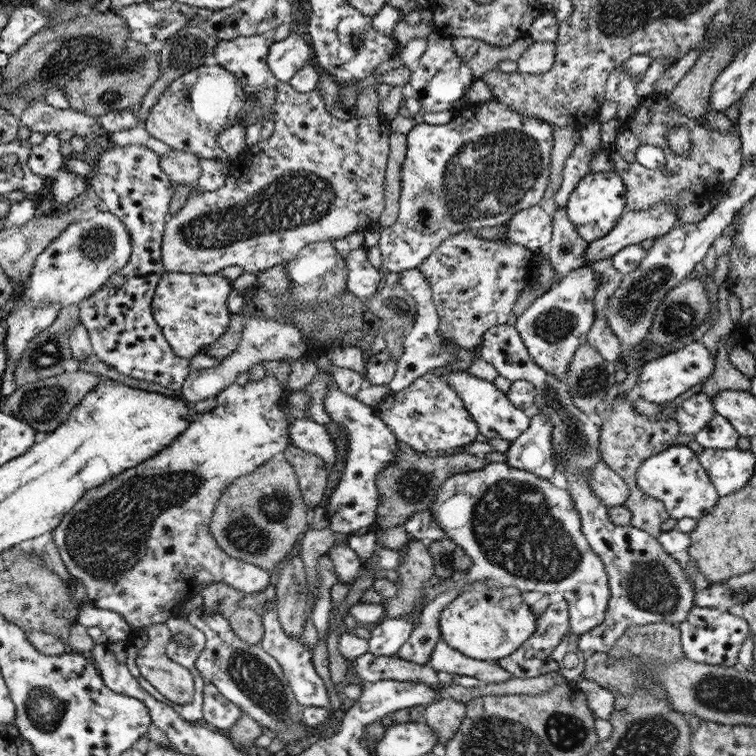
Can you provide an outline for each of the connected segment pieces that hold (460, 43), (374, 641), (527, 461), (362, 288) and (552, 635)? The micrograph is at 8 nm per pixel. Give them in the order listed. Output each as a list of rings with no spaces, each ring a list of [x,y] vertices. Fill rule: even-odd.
[[[529,36],[520,37],[507,47],[494,47],[487,42],[464,37],[453,37],[451,42],[458,59],[472,70],[477,80],[494,70],[498,62],[515,61],[522,57],[533,40]]]
[[[413,617],[385,618],[381,624],[376,624],[374,629],[371,629],[372,635],[368,639],[368,653],[380,656],[394,656],[402,644],[408,640],[408,637],[413,631]]]
[[[542,414],[530,415],[530,426],[504,452],[506,464],[552,480],[554,467],[552,449],[552,422]]]
[[[364,244],[344,255],[347,277],[346,288],[360,298],[370,298],[383,284],[380,271],[368,261]]]
[[[554,595],[553,599],[544,613],[539,615],[536,632],[518,650],[514,650],[506,658],[494,661],[494,663],[498,663],[498,666],[510,672],[512,677],[533,678],[559,671],[560,665],[551,656],[554,648],[562,642],[566,632],[569,632],[569,603],[559,595]]]

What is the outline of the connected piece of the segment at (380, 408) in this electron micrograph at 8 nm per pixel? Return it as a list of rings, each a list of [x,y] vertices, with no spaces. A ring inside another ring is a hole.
[[[428,371],[406,388],[392,392],[383,403],[374,407],[374,413],[396,433],[398,440],[421,453],[458,449],[478,436],[478,423],[466,410],[458,392],[443,375],[438,375],[438,371]]]

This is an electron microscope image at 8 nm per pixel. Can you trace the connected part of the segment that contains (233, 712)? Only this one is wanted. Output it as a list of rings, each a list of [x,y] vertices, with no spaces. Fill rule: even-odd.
[[[207,682],[203,687],[203,718],[202,723],[220,731],[232,728],[244,712],[234,703],[226,699],[217,687]]]

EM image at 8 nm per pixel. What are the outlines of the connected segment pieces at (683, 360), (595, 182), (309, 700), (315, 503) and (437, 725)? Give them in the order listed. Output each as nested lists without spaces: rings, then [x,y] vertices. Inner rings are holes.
[[[689,340],[680,345],[674,352],[670,351],[655,360],[651,359],[646,363],[644,362],[642,374],[637,379],[641,397],[646,402],[666,405],[692,386],[708,380],[708,377],[712,375],[715,364],[716,357],[712,356],[712,352],[708,348],[704,347],[699,341]]]
[[[614,170],[586,173],[570,194],[565,211],[577,233],[587,243],[606,236],[626,211],[624,181]]]
[[[276,599],[266,606],[267,610],[262,615],[264,634],[259,642],[262,650],[272,655],[282,667],[288,686],[294,694],[296,702],[303,708],[308,706],[320,706],[329,709],[330,697],[327,687],[323,684],[322,678],[318,676],[312,664],[312,649],[308,648],[300,638],[290,638],[285,630],[281,628],[276,610]]]
[[[294,444],[286,446],[281,457],[293,466],[304,502],[311,508],[320,507],[328,482],[324,460],[318,454],[304,452]]]
[[[454,698],[432,701],[425,707],[423,722],[436,732],[436,746],[446,746],[446,742],[462,724],[465,714],[466,703],[458,702]]]

